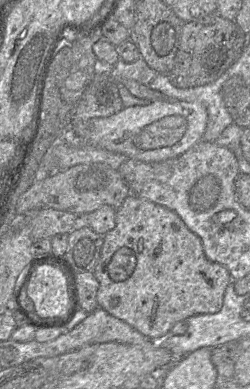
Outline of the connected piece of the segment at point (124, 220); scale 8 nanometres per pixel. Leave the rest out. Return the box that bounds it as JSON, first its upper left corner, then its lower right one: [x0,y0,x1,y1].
[93,194,232,341]

